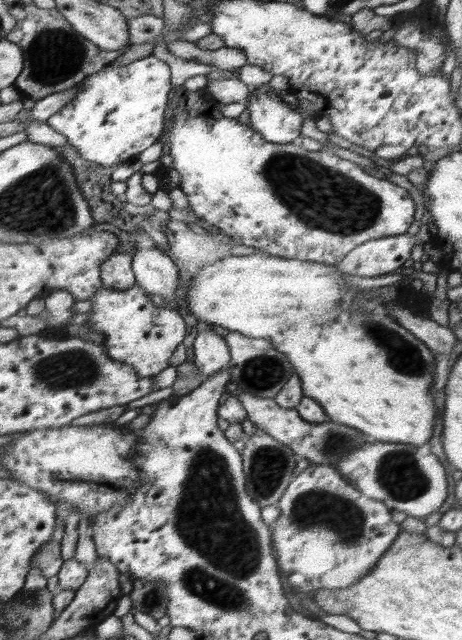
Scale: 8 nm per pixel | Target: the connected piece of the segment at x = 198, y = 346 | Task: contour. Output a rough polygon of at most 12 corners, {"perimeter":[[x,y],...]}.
{"perimeter":[[201,326],[194,364],[203,379],[230,362],[224,333]]}

